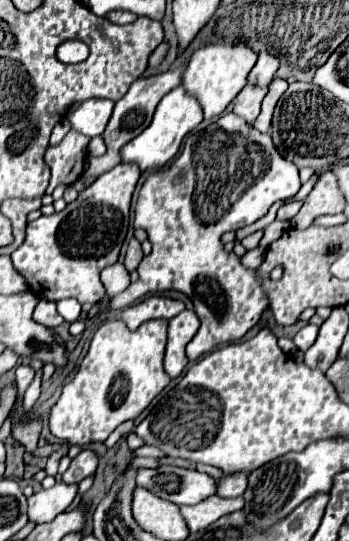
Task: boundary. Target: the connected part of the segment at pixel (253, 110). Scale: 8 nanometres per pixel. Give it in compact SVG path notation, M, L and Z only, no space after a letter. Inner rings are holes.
M245 86L245 88L237 94L237 98L235 98L235 102L233 102L233 112L235 112L237 116L241 116L245 122L253 124L253 120L255 120L257 114L259 114L261 100L263 100L265 92L267 92L267 88Z

